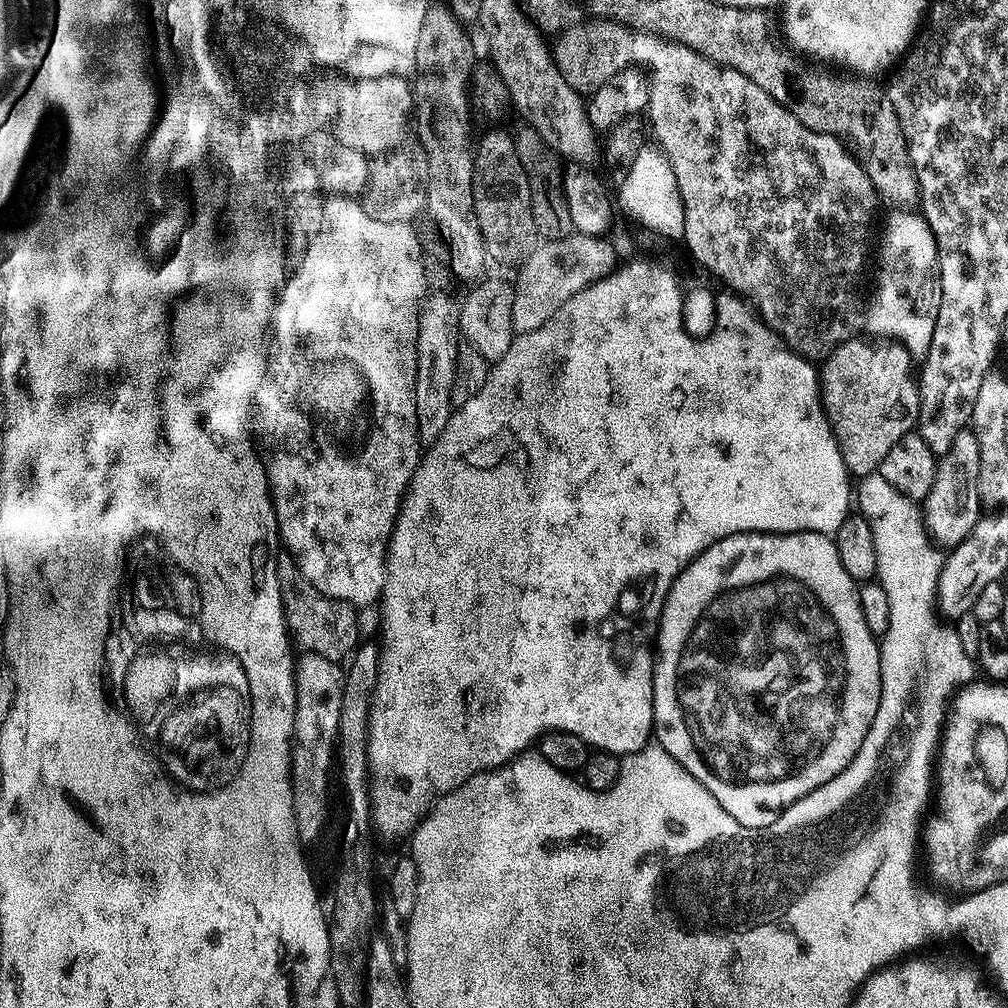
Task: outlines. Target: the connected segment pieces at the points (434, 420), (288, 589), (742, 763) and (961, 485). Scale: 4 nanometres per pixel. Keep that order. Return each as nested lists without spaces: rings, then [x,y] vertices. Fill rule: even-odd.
[[[434,296],[425,303],[422,309],[418,334],[416,421],[418,422],[420,443],[424,446],[436,444],[452,417],[454,411],[452,391],[454,390],[454,378],[456,377],[458,350],[462,343],[457,305],[452,305],[444,296]]]
[[[281,554],[276,573],[282,594],[284,621],[288,623],[288,634],[293,645],[301,653],[322,654],[322,658],[330,658],[337,662],[343,661],[343,656],[351,657],[361,643],[360,620],[356,617],[358,615],[356,605],[335,600],[319,592],[300,573],[300,565],[291,554]]]
[[[739,532],[730,538],[722,538],[718,542],[714,542],[714,546],[710,546],[705,552],[698,554],[686,565],[682,570],[682,574],[678,574],[678,578],[668,591],[668,597],[660,615],[658,635],[654,641],[652,685],[654,686],[654,718],[652,723],[654,725],[655,743],[664,748],[666,754],[670,754],[670,758],[674,758],[709,795],[713,796],[718,802],[718,806],[722,810],[726,810],[726,814],[730,814],[730,818],[734,818],[734,822],[738,822],[742,826],[747,828],[765,828],[770,826],[770,822],[774,822],[779,818],[781,812],[788,805],[793,804],[798,798],[810,794],[810,790],[818,790],[818,786],[830,782],[830,778],[842,774],[842,770],[846,770],[846,766],[850,766],[854,754],[858,754],[858,750],[870,730],[870,722],[874,722],[874,714],[878,714],[878,702],[880,701],[880,691],[882,690],[882,674],[880,673],[880,645],[877,637],[872,635],[870,626],[866,626],[866,618],[862,618],[860,590],[857,581],[852,580],[850,574],[846,574],[845,568],[842,567],[842,562],[838,559],[838,546],[835,539],[823,532],[785,532],[783,534],[775,532]]]
[[[963,428],[954,443],[936,467],[934,486],[924,501],[922,511],[929,535],[939,545],[956,547],[969,536],[982,515],[979,496],[978,471],[980,470],[980,446],[973,429]]]

